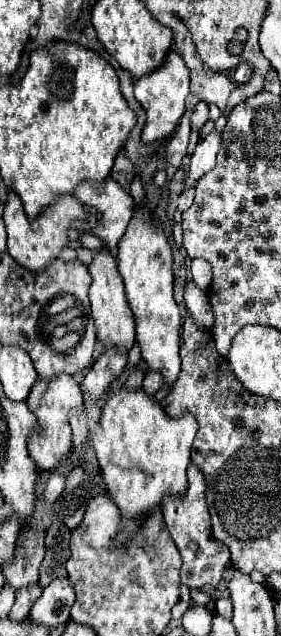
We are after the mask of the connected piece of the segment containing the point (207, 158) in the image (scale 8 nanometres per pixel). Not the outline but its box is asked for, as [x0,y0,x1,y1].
[186,131,222,187]

